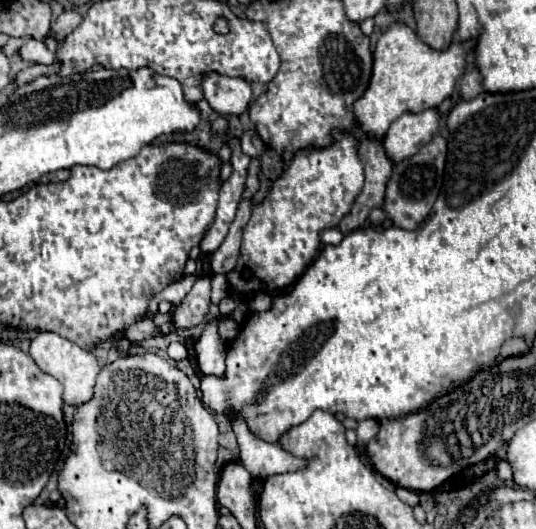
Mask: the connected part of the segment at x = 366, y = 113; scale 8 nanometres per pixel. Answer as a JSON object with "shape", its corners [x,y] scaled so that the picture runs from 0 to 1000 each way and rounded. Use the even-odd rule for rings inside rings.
{"shape":[[[735,45],[728,49],[701,79],[701,95],[698,95],[698,121],[694,121],[694,147],[690,159],[683,166],[683,174],[657,197],[657,212],[664,223],[664,238],[672,242],[672,250],[679,257],[687,257],[687,265],[716,265],[728,234],[750,219],[754,212],[791,212],[799,204],[813,204],[821,200],[825,189],[832,189],[851,159],[851,147],[866,136],[866,113],[869,106],[881,98],[881,79],[843,79],[836,95],[828,98],[813,98],[806,91],[799,91],[791,79],[780,76],[780,68],[772,64],[769,53],[761,53],[757,45]]]}

